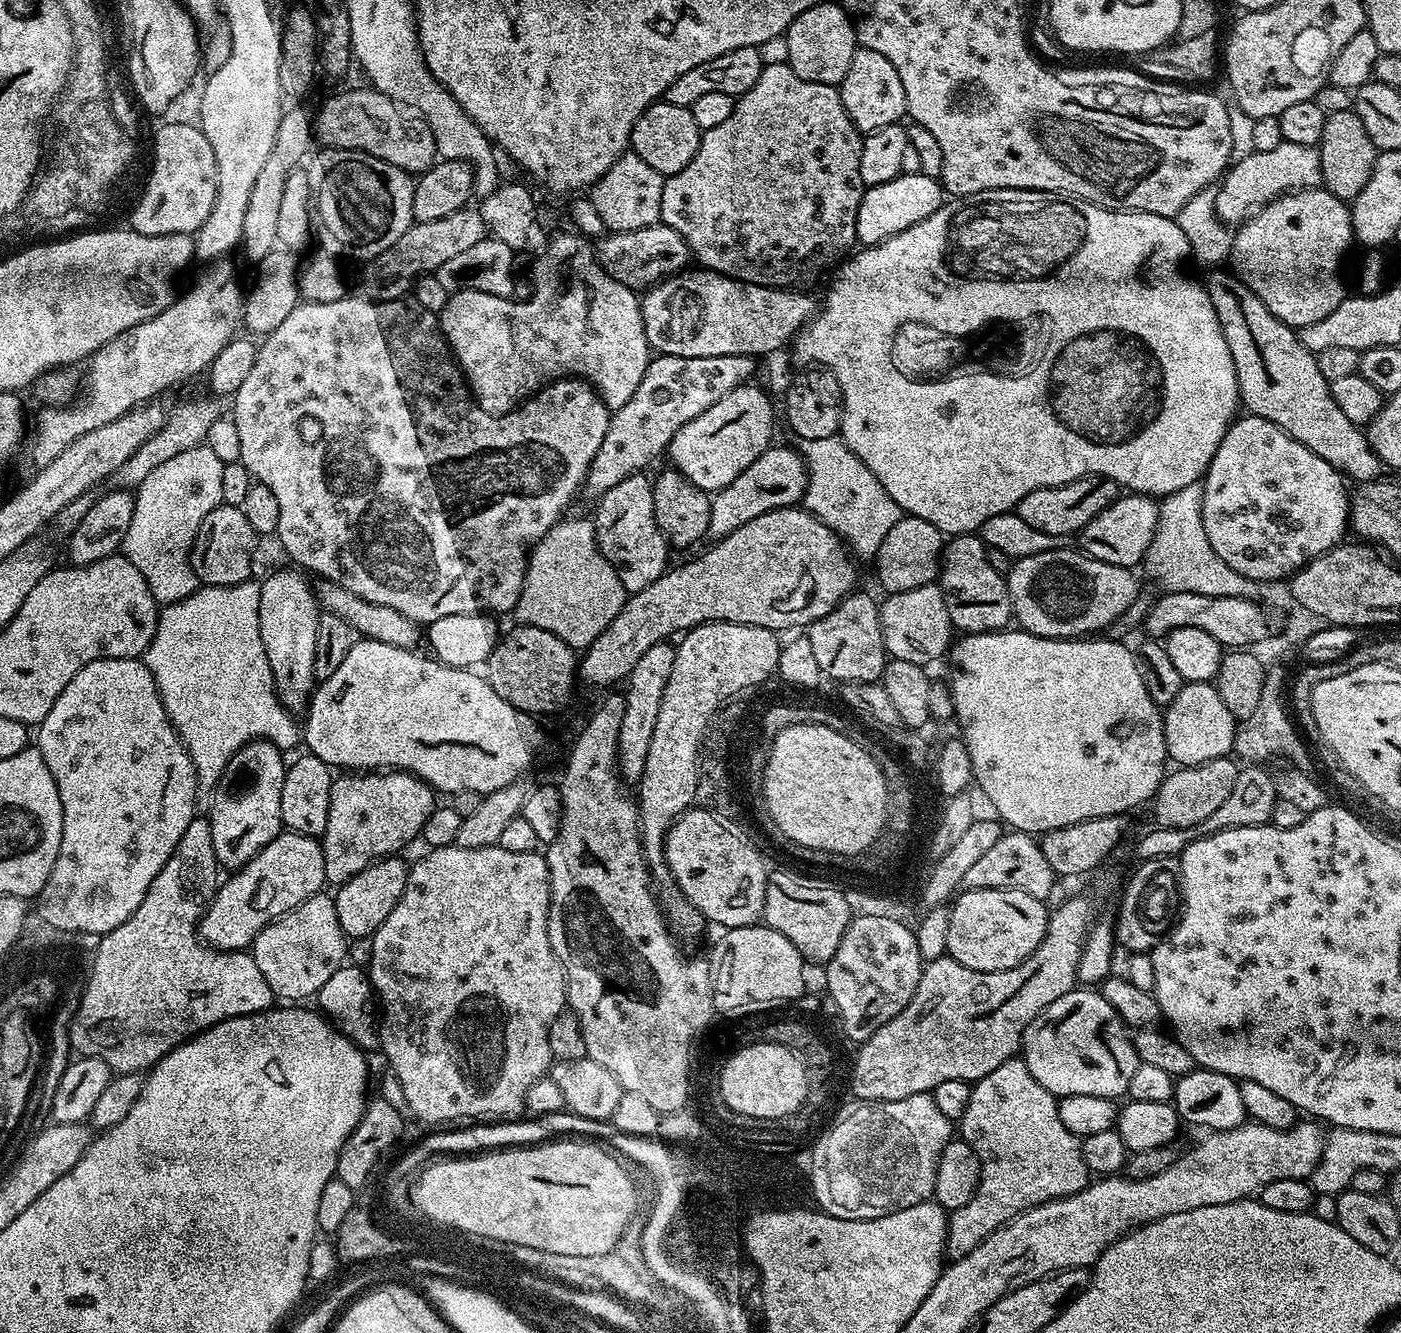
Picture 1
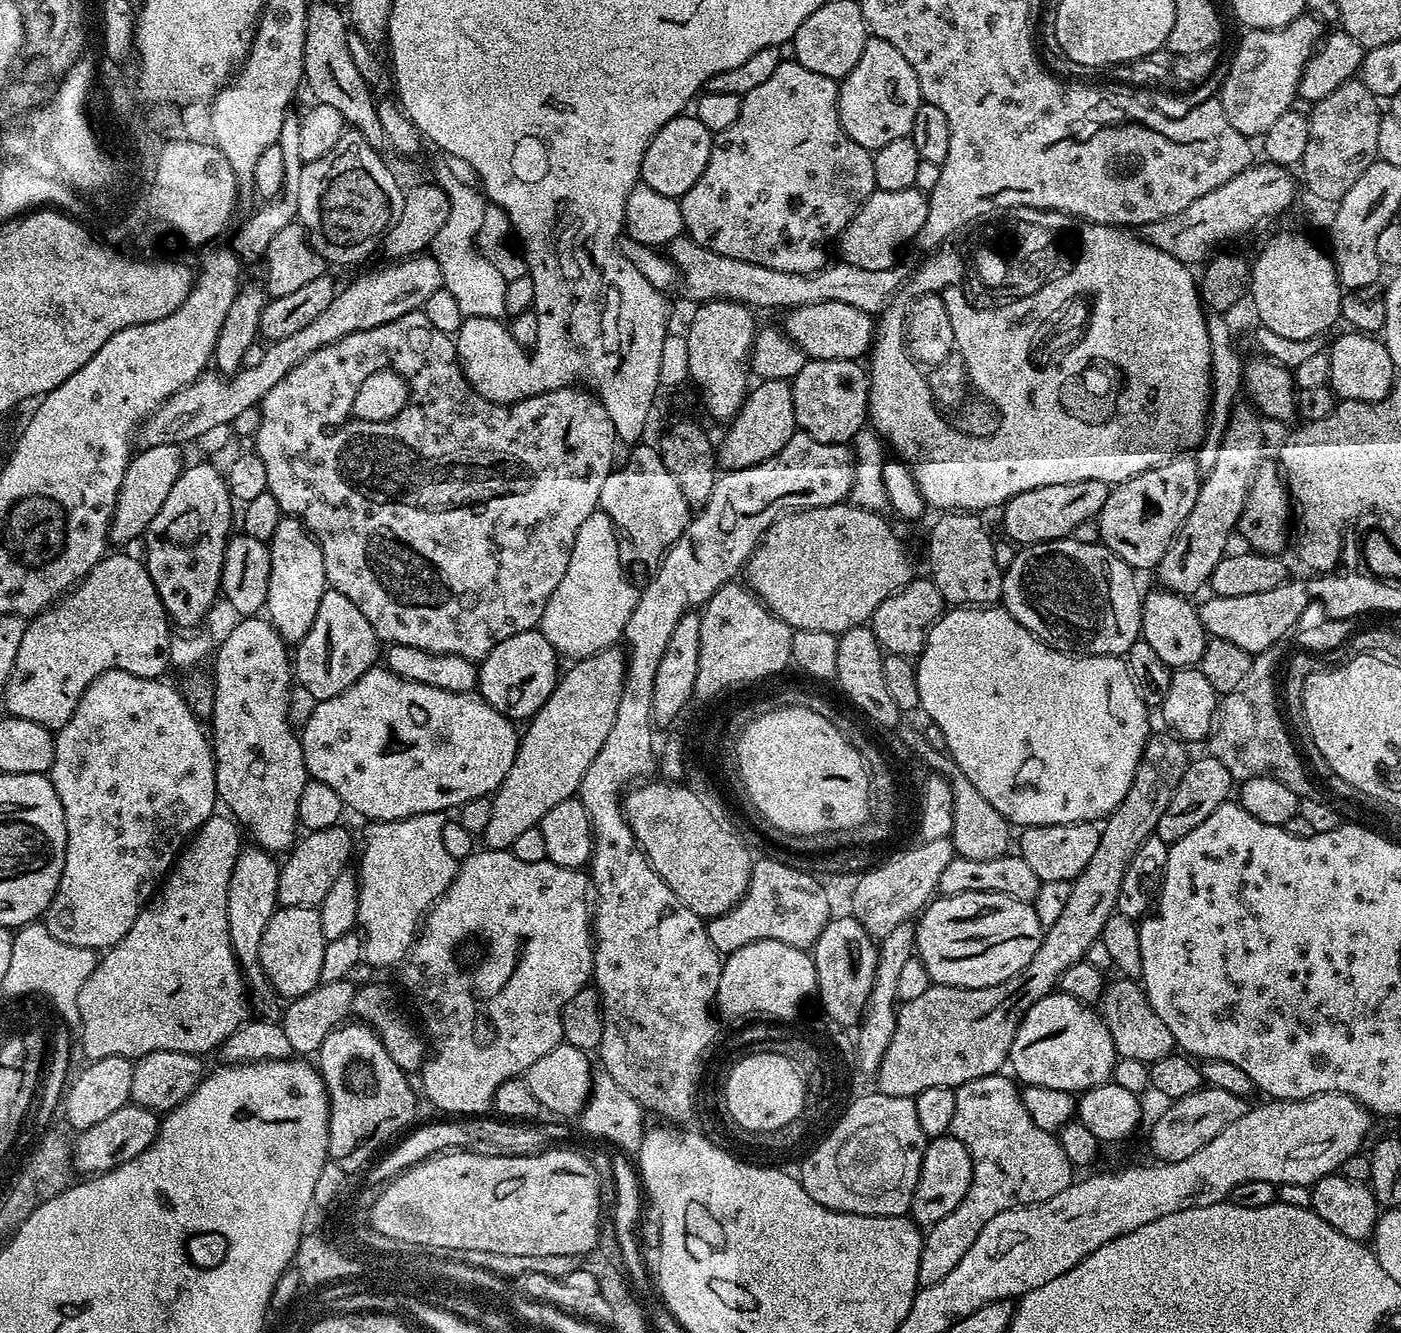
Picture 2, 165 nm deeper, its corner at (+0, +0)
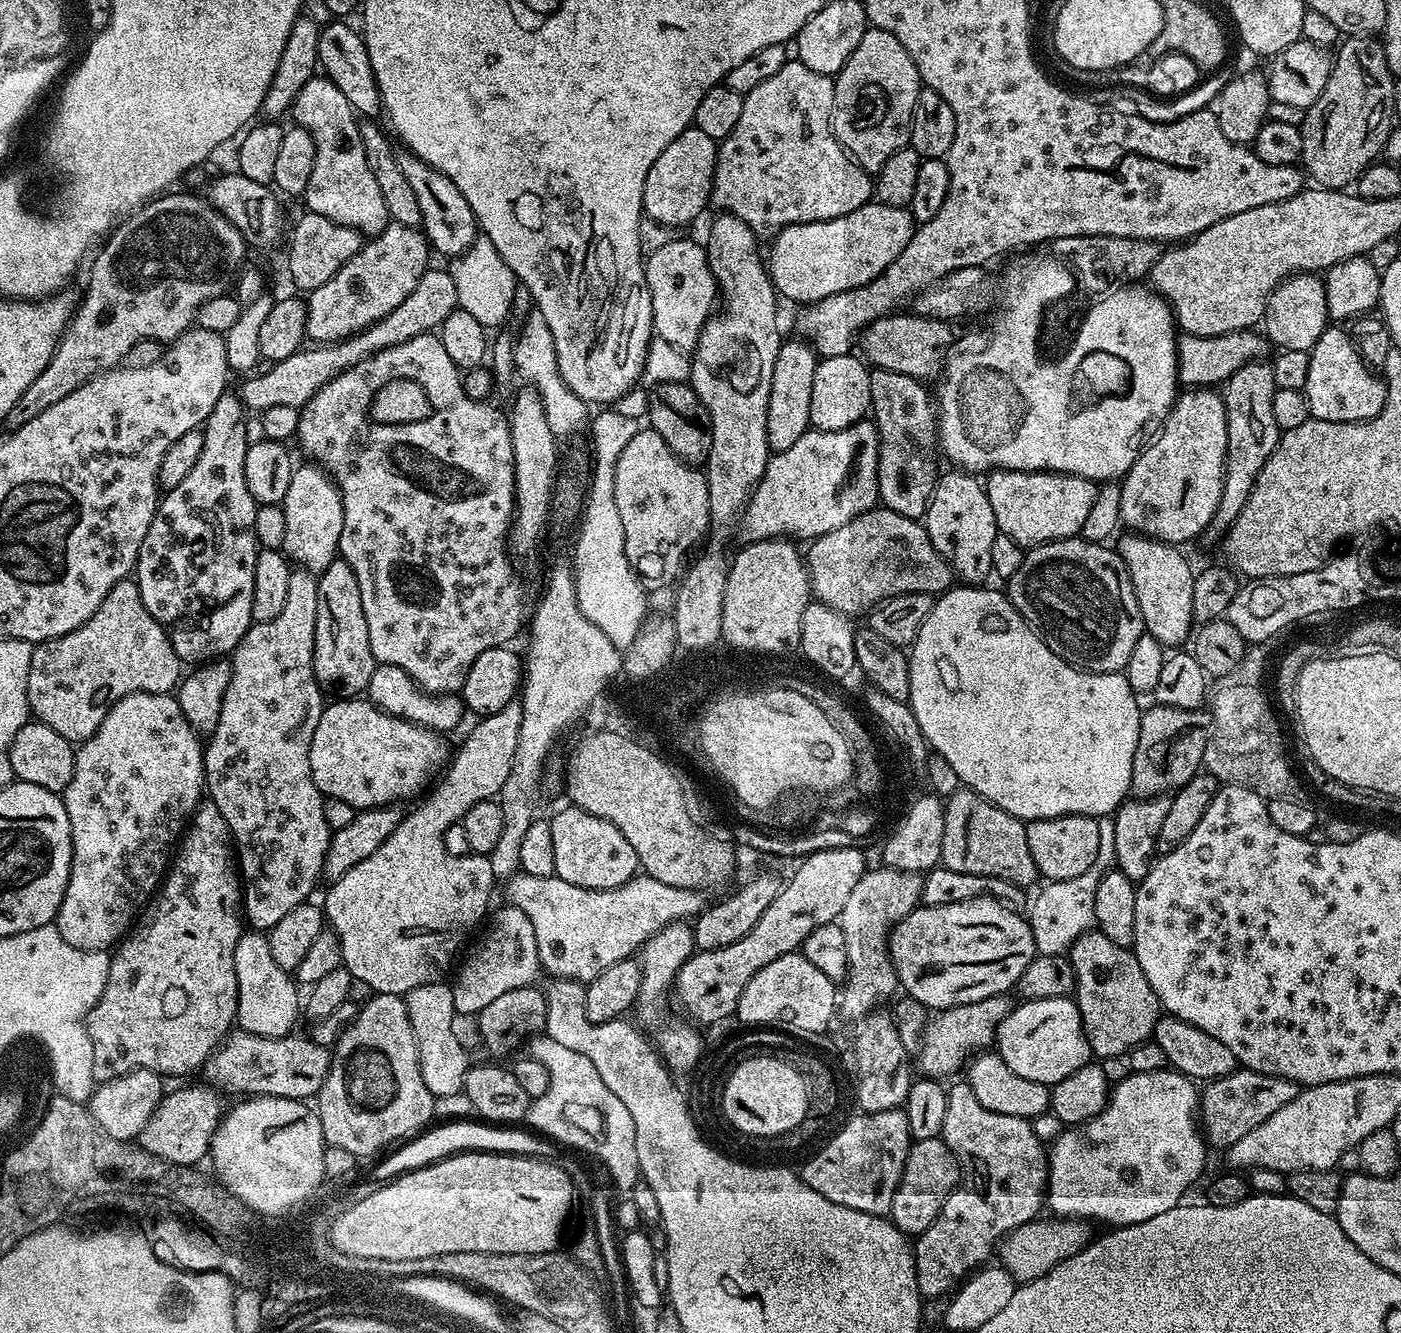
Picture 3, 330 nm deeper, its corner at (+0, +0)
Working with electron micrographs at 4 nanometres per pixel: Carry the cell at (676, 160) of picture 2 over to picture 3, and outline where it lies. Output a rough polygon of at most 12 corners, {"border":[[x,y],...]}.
{"border":[[694,126],[646,174],[644,216],[694,223],[712,198],[717,141]]}

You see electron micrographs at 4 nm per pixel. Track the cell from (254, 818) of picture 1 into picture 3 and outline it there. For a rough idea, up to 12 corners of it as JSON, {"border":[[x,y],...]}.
{"border":[[260,930],[234,946],[239,1031],[289,1035],[302,992]]}

